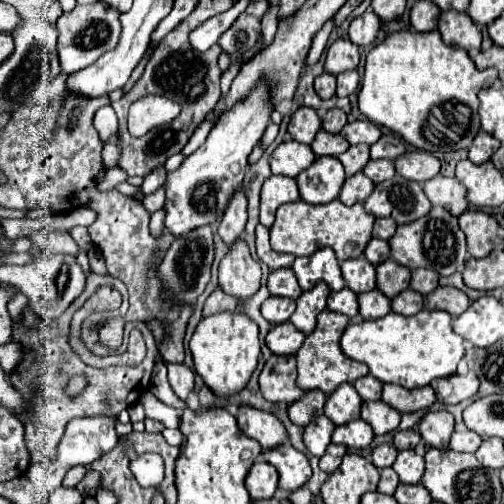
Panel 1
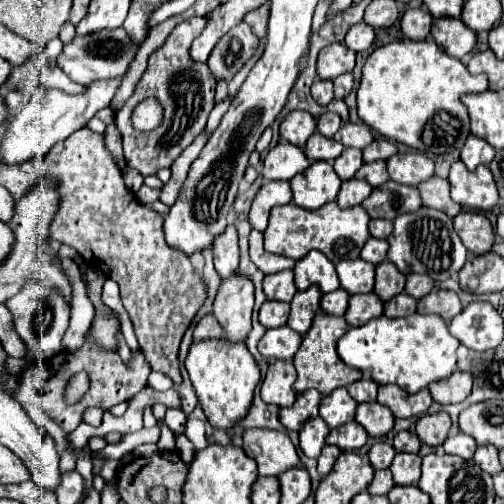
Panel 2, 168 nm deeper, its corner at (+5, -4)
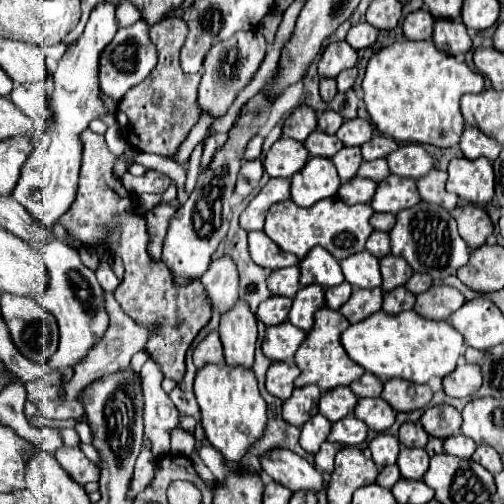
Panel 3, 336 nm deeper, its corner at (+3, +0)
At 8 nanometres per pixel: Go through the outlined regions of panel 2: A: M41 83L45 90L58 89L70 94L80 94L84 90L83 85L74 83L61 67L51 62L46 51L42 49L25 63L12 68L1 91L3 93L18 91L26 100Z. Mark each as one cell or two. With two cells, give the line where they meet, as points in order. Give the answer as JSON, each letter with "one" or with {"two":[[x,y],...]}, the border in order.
{"A":"one"}

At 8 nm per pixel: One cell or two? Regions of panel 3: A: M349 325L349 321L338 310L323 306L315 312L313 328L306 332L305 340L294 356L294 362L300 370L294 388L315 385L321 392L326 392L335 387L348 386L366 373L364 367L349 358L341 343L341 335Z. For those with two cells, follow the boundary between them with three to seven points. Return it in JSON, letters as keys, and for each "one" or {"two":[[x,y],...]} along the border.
{"A":"one"}

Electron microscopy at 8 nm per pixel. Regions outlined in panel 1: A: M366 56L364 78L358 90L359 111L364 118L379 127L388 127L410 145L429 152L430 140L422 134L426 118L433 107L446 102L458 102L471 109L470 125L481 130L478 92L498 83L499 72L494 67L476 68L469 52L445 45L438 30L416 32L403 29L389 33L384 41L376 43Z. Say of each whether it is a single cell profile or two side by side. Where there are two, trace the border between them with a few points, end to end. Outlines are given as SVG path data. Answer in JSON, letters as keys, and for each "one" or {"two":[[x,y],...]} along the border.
{"A":"one"}

